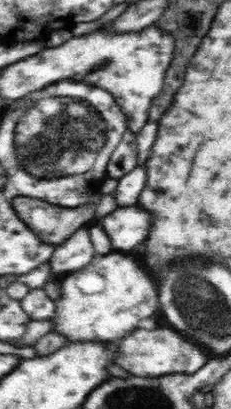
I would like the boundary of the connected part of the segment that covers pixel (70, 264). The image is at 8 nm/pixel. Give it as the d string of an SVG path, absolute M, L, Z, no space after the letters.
M78 233L78 237L70 237L66 245L60 245L50 261L52 274L57 277L69 275L82 269L96 256L94 247L90 243L88 233Z

